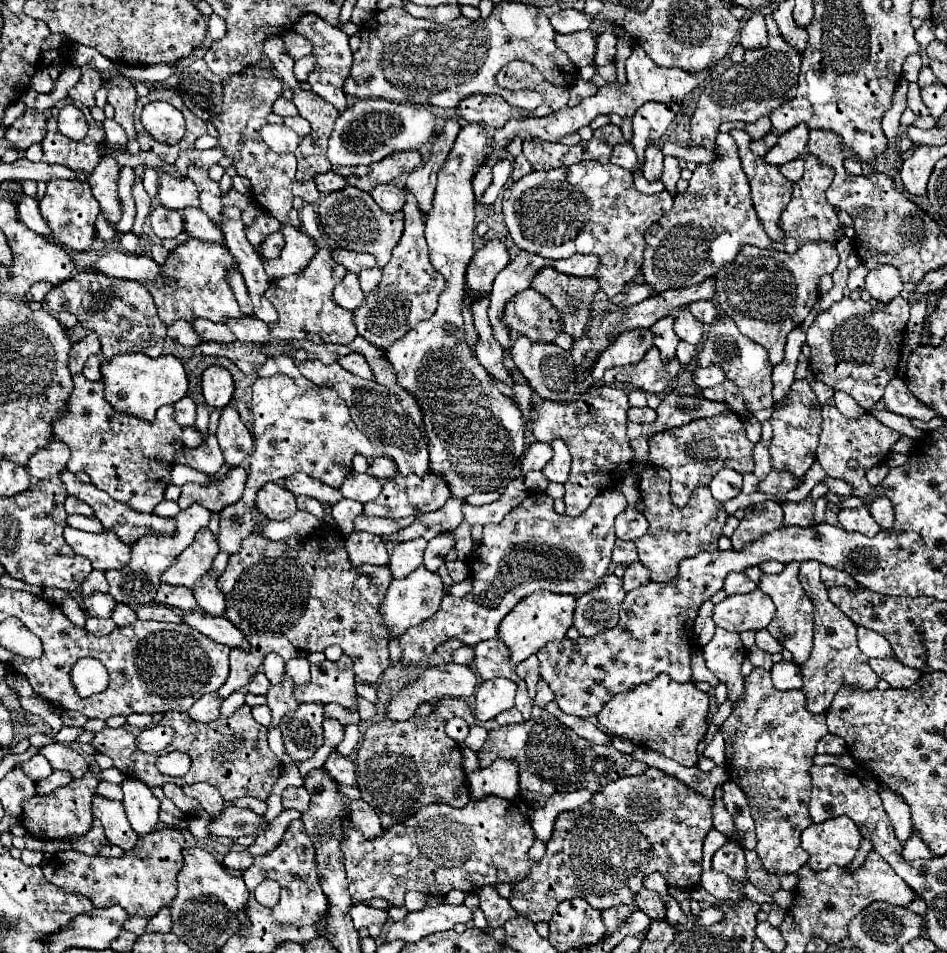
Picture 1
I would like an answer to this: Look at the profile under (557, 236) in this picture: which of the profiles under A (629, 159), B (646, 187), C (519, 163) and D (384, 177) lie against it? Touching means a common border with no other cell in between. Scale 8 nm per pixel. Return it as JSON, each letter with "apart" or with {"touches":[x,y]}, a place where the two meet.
{"A":{"touches":[619,166]},"B":{"touches":[641,191]},"C":{"touches":[522,177]},"D":"apart"}

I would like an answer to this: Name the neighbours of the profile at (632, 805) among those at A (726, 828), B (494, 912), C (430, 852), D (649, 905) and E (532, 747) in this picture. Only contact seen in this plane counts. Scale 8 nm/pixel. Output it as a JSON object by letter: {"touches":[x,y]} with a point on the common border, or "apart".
{"A":{"touches":[712,812]},"B":{"touches":[512,906]},"C":{"touches":[525,876]},"D":{"touches":[637,894]},"E":{"touches":[620,779]}}

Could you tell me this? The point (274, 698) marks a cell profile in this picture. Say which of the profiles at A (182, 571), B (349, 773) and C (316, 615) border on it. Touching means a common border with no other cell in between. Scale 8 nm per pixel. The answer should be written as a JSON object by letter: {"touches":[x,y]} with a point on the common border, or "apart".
{"A":"apart","B":"apart","C":"apart"}

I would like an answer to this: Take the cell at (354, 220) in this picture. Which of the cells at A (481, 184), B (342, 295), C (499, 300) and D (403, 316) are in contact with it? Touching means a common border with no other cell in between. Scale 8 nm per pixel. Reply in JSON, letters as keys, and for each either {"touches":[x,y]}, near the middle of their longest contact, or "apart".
{"A":"apart","B":"apart","C":"apart","D":{"touches":[398,241]}}

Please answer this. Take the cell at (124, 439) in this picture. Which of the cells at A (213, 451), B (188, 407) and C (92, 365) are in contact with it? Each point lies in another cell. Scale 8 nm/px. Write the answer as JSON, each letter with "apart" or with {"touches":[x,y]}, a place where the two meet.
{"A":{"touches":[174,453]},"B":{"touches":[175,418]},"C":{"touches":[90,379]}}

